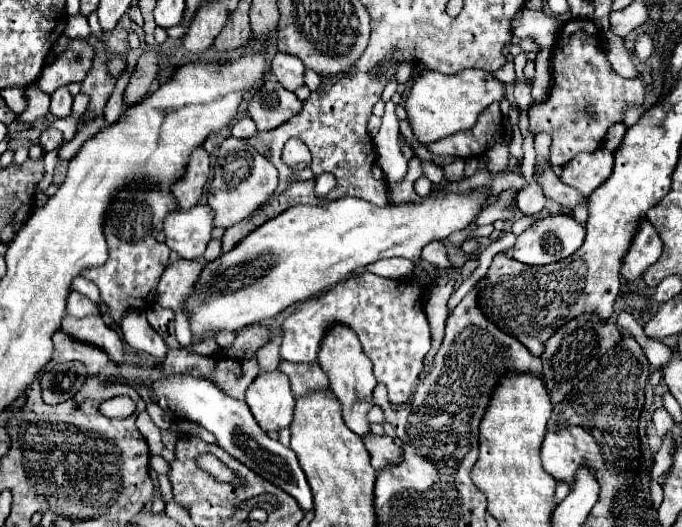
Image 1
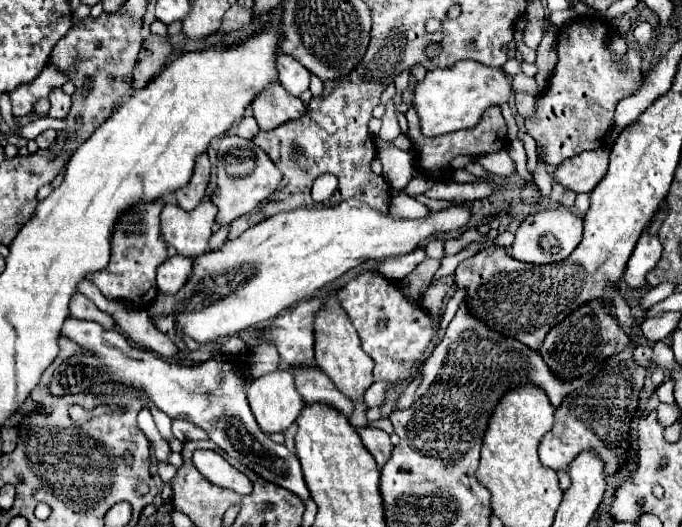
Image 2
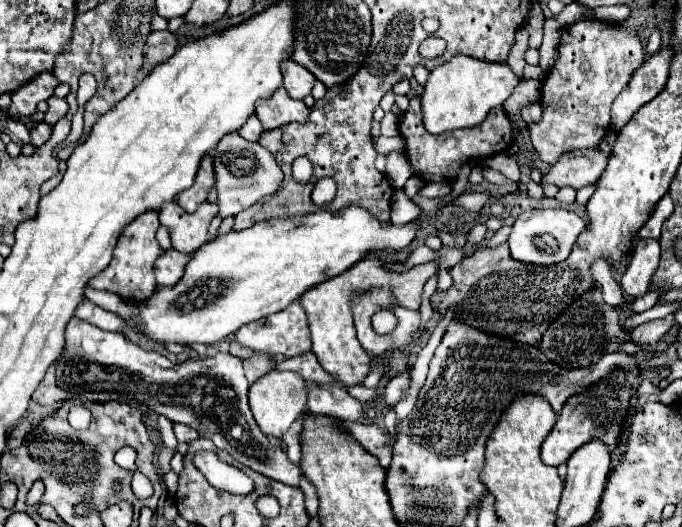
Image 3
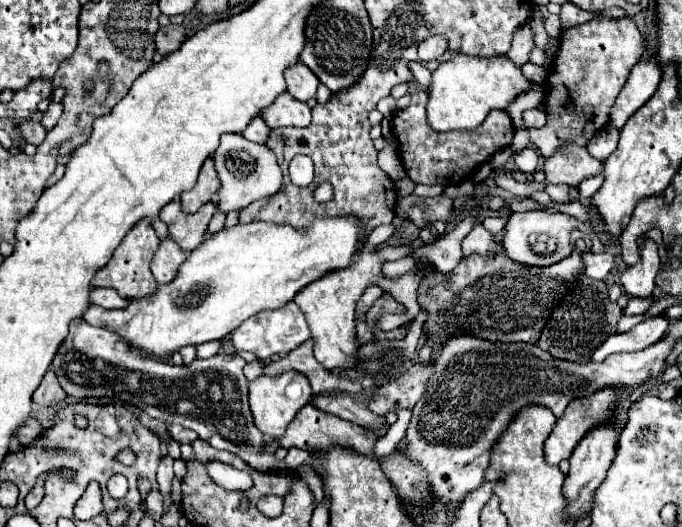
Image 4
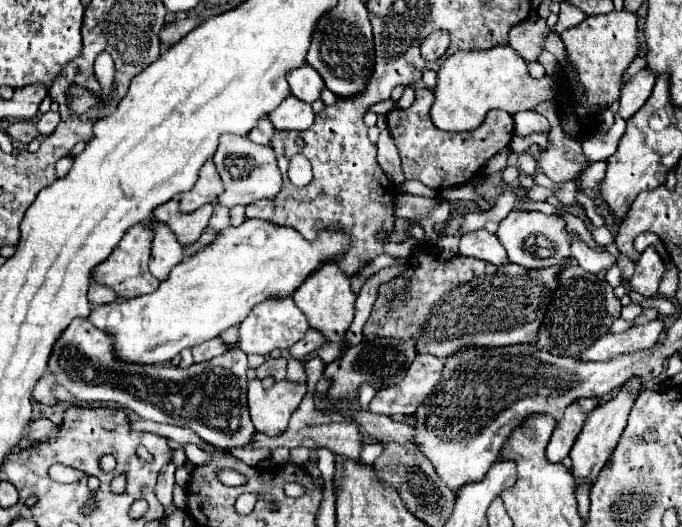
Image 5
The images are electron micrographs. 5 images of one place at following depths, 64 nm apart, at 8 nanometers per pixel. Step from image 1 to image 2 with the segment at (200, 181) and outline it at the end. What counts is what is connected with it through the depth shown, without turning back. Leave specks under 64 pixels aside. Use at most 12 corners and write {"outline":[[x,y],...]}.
{"outline":[[208,154],[196,158],[188,186],[174,192],[182,210],[194,210],[210,180]]}

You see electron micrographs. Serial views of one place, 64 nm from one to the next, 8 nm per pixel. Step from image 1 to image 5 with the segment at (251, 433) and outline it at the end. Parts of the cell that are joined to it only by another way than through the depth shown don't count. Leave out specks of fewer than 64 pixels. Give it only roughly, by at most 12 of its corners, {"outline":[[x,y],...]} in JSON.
{"outline":[[76,318],[50,372],[78,400],[248,448],[246,354],[128,364]]}

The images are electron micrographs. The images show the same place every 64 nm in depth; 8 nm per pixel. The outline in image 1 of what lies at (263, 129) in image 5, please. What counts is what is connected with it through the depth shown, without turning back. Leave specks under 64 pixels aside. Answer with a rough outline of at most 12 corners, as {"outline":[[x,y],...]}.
{"outline":[[242,116],[232,126],[234,138],[250,138],[256,126],[250,116]]}

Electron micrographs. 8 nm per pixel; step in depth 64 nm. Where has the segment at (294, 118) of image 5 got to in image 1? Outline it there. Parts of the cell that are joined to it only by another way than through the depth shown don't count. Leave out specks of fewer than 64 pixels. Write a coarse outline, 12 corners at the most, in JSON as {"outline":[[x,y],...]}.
{"outline":[[270,78],[254,92],[248,114],[274,130],[300,112],[296,94]]}

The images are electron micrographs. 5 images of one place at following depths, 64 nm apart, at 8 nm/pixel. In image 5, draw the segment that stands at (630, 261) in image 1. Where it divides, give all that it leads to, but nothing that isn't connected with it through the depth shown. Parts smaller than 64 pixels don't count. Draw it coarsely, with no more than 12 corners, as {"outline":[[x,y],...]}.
{"outline":[[648,246],[636,262],[628,288],[656,296],[664,262]]}

